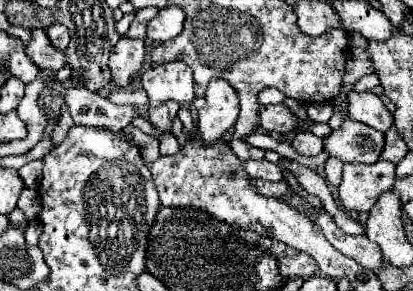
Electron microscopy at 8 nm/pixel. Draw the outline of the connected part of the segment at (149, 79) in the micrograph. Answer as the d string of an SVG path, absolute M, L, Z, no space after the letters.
M184 62L148 68L142 74L142 86L148 94L148 108L158 108L170 100L180 104L190 104L194 100L192 70Z

